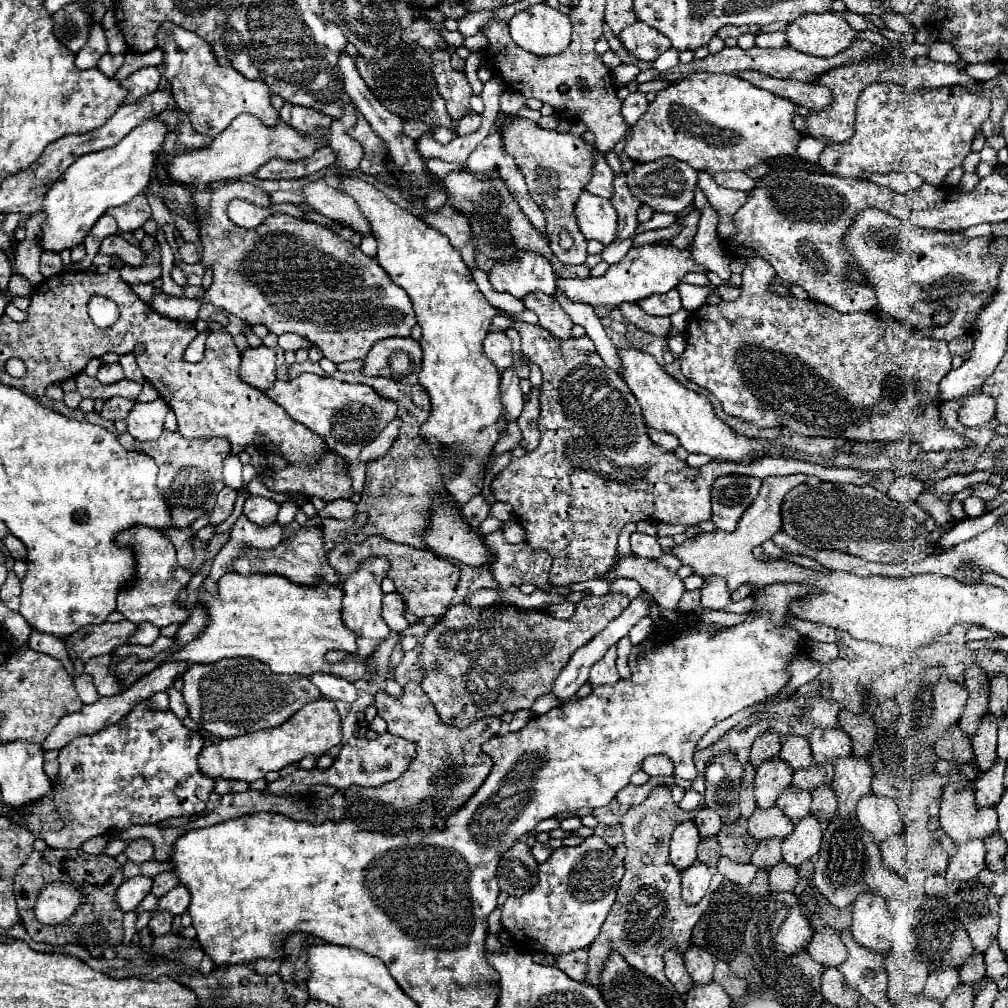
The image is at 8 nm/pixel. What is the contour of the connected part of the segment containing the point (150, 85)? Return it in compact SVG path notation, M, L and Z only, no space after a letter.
M157 67L139 69L133 75L129 75L127 79L123 79L121 85L129 91L125 103L135 103L137 99L153 93L159 87L159 79L161 79L161 73Z

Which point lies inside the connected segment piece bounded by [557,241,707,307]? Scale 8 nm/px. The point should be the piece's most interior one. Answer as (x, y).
(654, 268)

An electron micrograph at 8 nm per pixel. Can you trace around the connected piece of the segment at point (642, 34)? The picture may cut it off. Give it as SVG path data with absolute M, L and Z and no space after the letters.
M637 21L619 33L619 41L623 47L639 61L655 61L661 53L665 53L671 43L653 27Z

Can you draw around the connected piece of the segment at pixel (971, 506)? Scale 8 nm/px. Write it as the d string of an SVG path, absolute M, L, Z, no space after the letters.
M967 497L967 499L963 501L963 507L965 507L965 511L967 511L969 517L981 517L981 515L987 513L985 503L983 503L979 497Z

